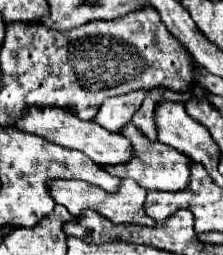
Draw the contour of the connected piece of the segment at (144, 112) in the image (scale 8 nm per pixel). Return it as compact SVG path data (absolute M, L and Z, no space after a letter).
M145 98L143 104L141 104L141 108L135 112L135 116L133 116L133 120L131 120L149 140L155 140L155 138L157 138L155 122L153 122L153 108L155 108L155 100Z

